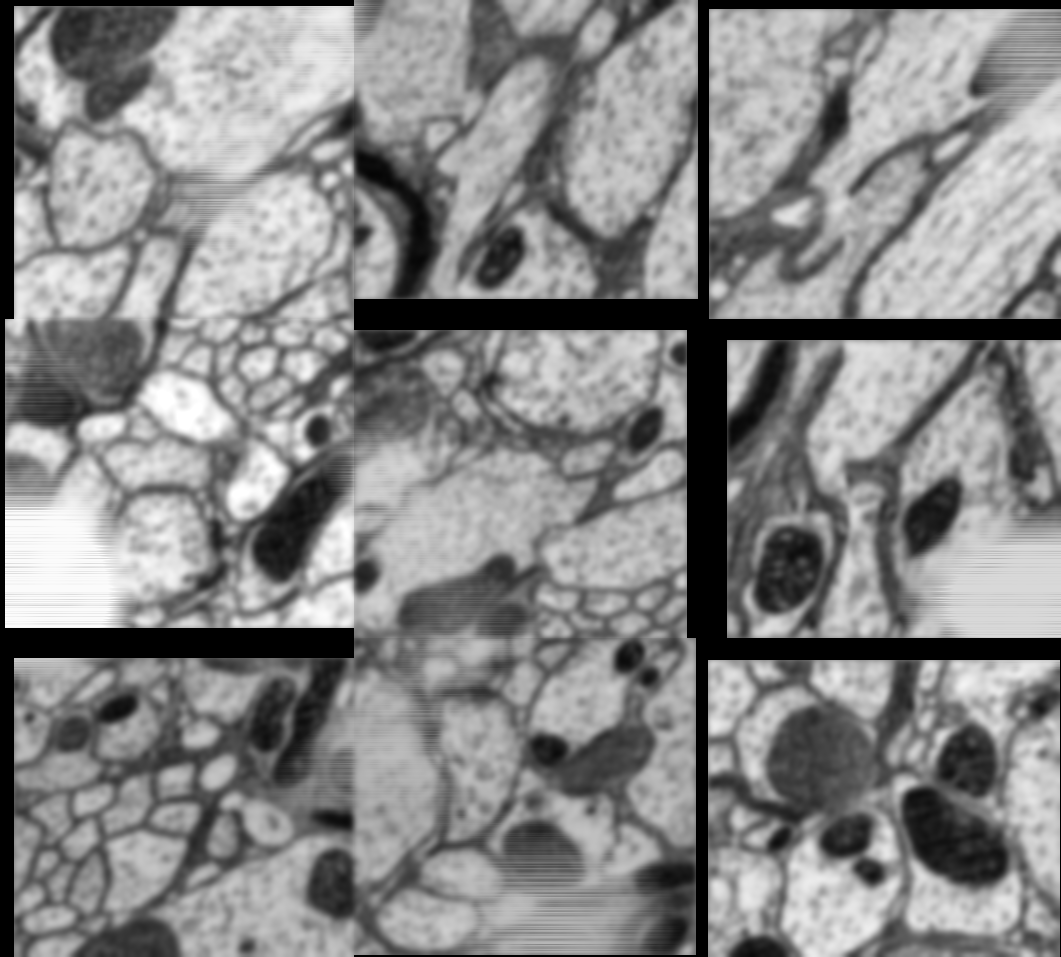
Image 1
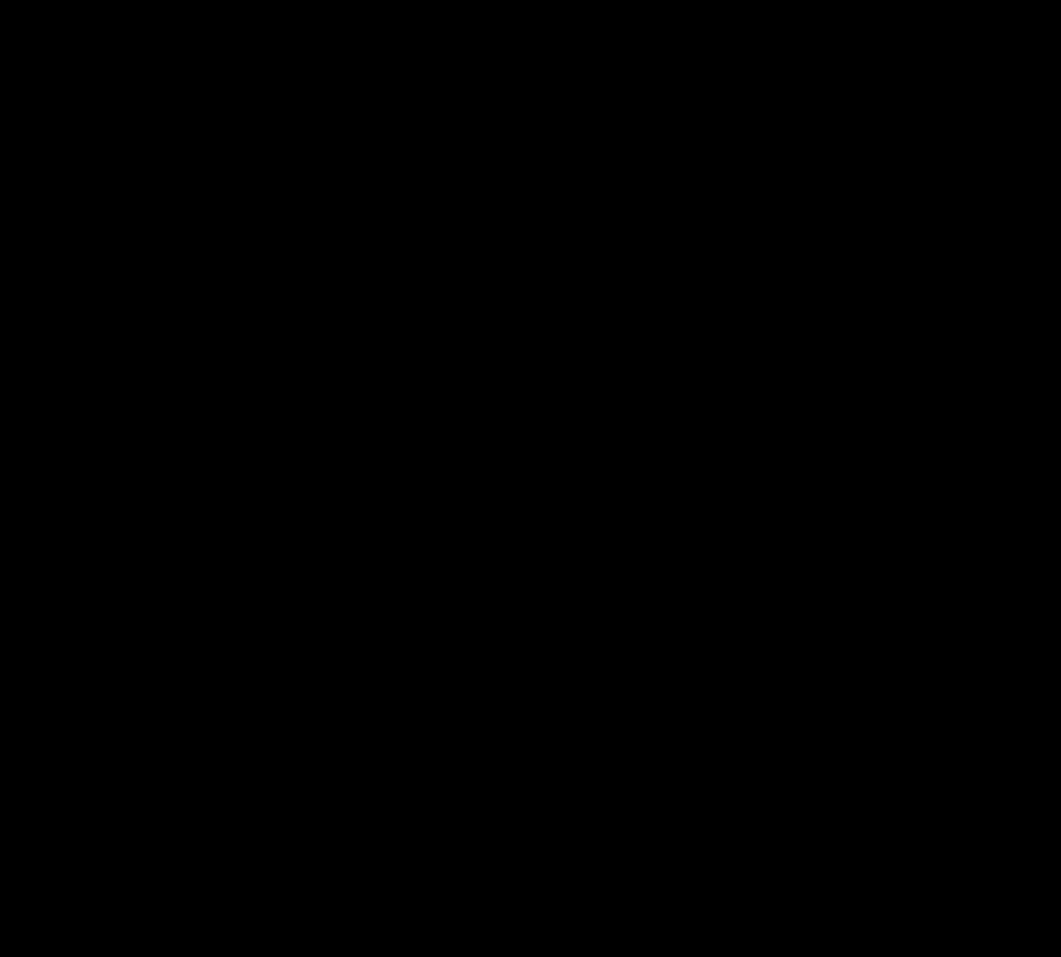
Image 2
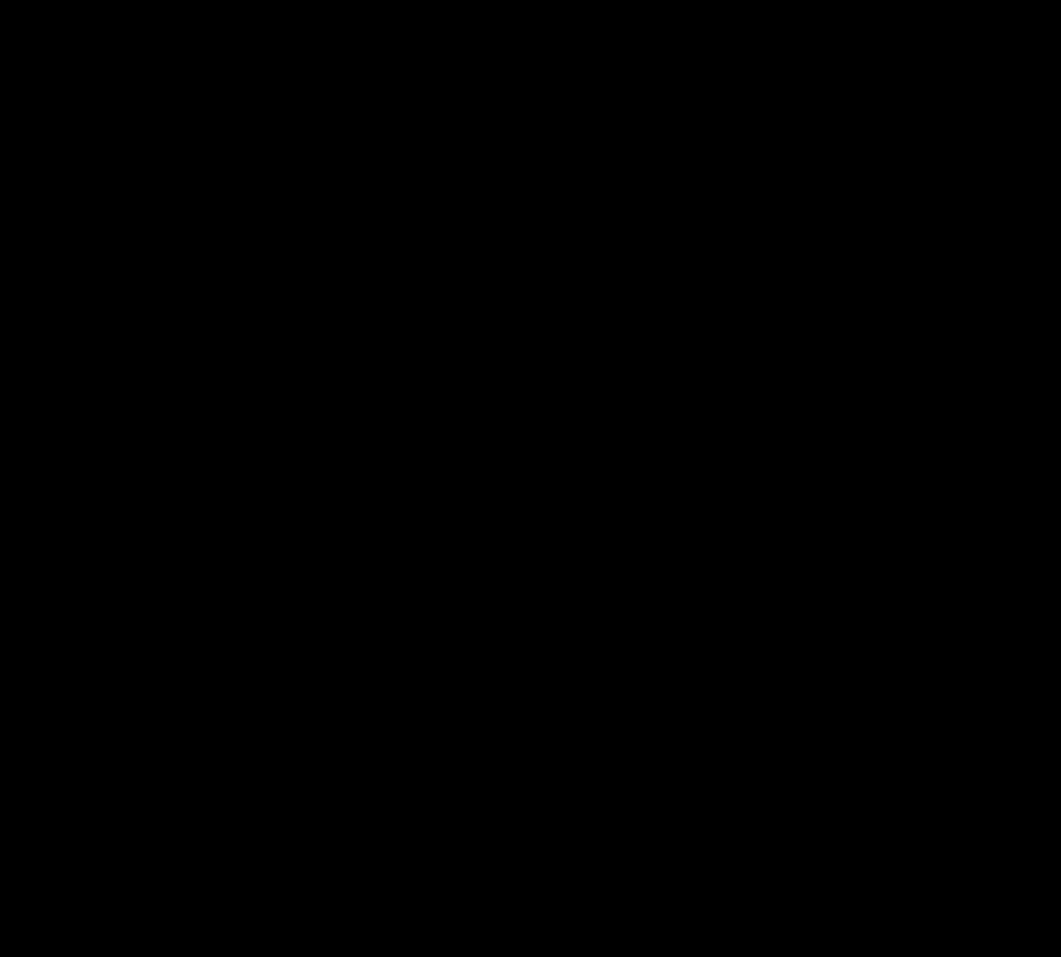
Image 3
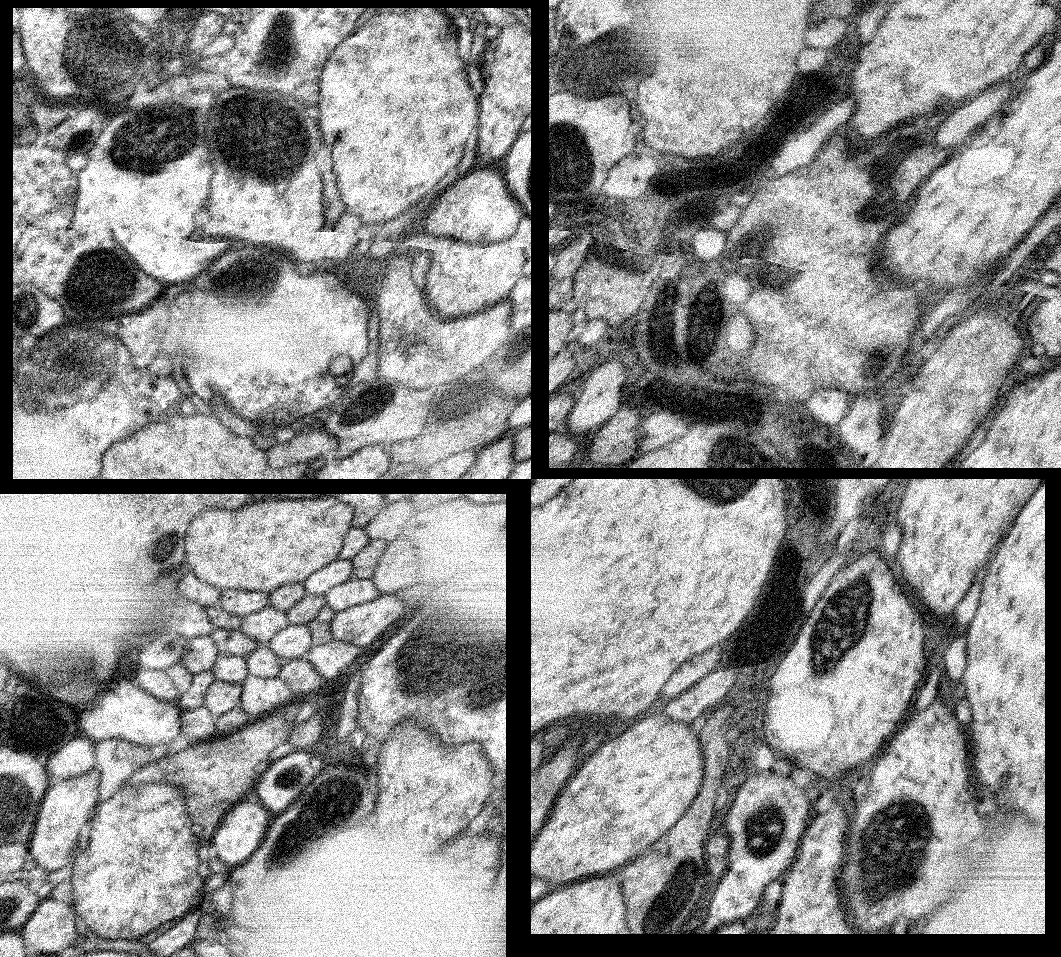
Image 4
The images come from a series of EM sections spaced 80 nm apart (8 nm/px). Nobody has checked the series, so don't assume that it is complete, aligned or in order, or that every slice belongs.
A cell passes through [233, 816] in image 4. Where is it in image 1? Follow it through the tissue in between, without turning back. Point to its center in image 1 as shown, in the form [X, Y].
[187, 407]

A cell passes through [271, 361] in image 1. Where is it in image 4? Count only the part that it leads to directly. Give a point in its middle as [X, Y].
[221, 696]

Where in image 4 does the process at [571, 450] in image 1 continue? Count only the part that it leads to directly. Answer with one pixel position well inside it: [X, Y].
[304, 450]

